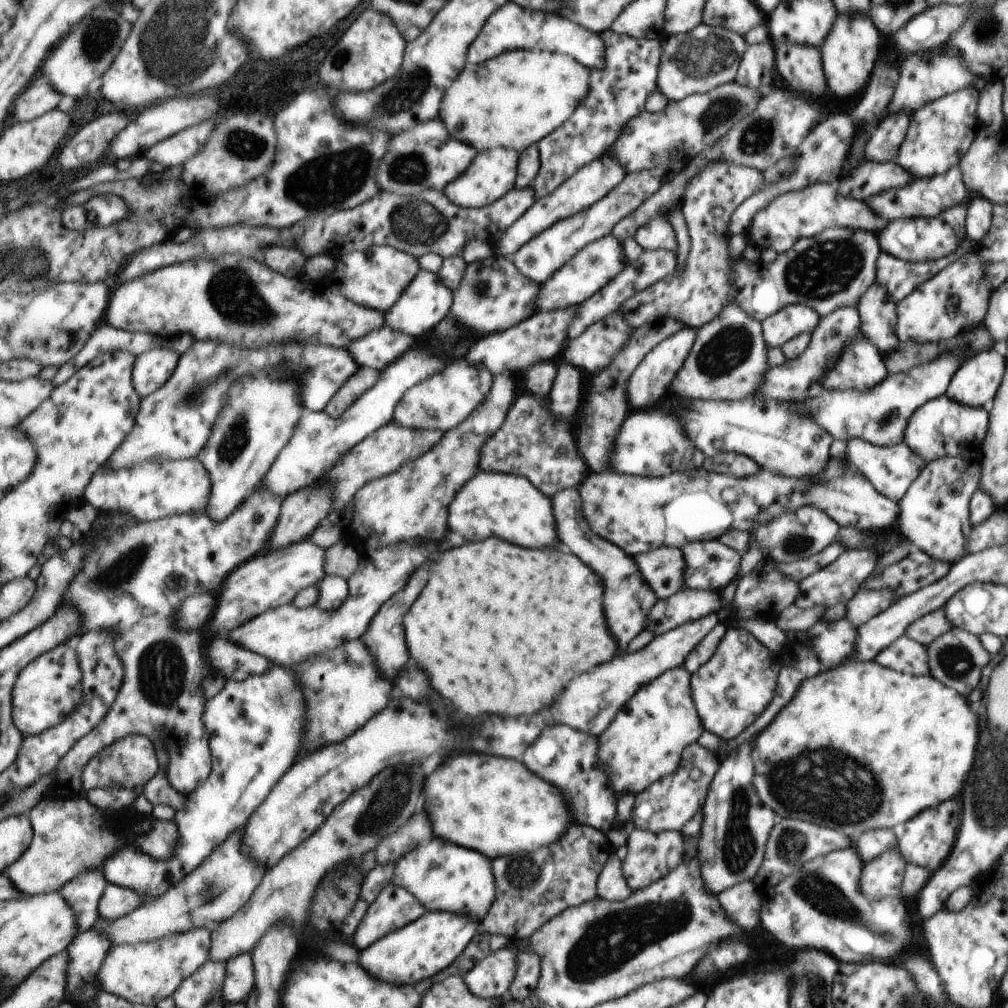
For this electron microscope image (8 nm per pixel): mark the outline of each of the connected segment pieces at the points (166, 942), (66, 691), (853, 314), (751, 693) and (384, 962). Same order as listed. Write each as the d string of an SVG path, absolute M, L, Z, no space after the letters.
M200 928L151 942L113 945L98 974L101 992L117 1001L127 999L142 1005L159 1004L210 960L211 943L212 932Z
M63 644L22 670L14 688L14 721L25 739L60 725L82 704L84 672L79 662L78 650Z
M839 306L837 310L823 316L810 334L806 350L795 360L786 360L782 366L767 368L767 373L763 374L763 382L761 382L761 386L757 388L753 397L771 398L771 400L777 400L777 402L786 402L806 396L809 384L821 380L821 376L839 358L839 354L845 346L845 340L849 342L855 334L859 334L859 324L856 306L851 306L851 308L849 306Z
M729 626L711 659L690 674L690 691L702 729L720 740L733 740L777 692L775 653L760 644L747 629Z
M426 911L417 920L386 934L378 941L359 951L359 966L367 970L375 980L392 985L403 985L425 981L434 974L449 968L458 954L473 940L481 923L470 918L445 911Z

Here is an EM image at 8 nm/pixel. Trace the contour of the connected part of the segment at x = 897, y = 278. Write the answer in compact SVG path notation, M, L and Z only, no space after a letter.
M964 236L959 246L955 248L955 252L938 260L915 263L904 262L881 251L877 260L877 273L874 275L874 282L883 286L894 303L897 303L919 288L923 282L943 270L947 264L965 256L967 252L971 254L976 250L976 247L977 242Z

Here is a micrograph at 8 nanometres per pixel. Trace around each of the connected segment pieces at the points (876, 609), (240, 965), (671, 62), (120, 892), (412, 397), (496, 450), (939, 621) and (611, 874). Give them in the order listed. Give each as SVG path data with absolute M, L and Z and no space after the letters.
M861 587L851 599L845 602L844 618L849 620L853 627L863 625L886 610L896 600L893 590L889 590L889 588L867 590L867 588Z
M240 954L226 962L227 976L223 998L227 1003L245 1002L256 985L251 954Z
M700 23L687 33L664 35L661 40L662 61L658 68L658 92L667 101L678 102L691 94L705 93L734 81L737 64L747 50L743 38L725 28Z
M108 883L98 906L99 918L116 921L135 912L143 904L135 890Z
M459 357L447 363L438 373L407 389L394 410L392 420L404 427L440 430L441 432L448 431L456 427L485 398L485 394L489 390L489 384L491 384L491 376L492 374L486 371L485 368L476 367L471 361Z
M529 394L519 396L519 402L511 406L511 414L507 414L507 426L487 442L487 450L483 450L483 470L523 474L525 478L531 478L539 490L547 490L551 496L563 488L577 488L585 476L585 464L577 456L569 426L555 422L543 400Z
M942 608L929 612L916 620L913 620L911 624L906 627L905 635L910 640L921 644L925 647L952 628L951 624L947 622L945 614L943 614Z
M611 854L610 861L598 876L599 898L607 901L625 900L632 894L622 874L622 862Z

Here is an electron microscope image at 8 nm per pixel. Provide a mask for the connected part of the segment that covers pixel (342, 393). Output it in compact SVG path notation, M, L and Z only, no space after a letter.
M362 367L354 377L350 378L347 384L330 400L330 404L326 406L325 412L334 419L343 416L346 410L358 401L366 390L369 390L378 379L380 372L378 370Z

